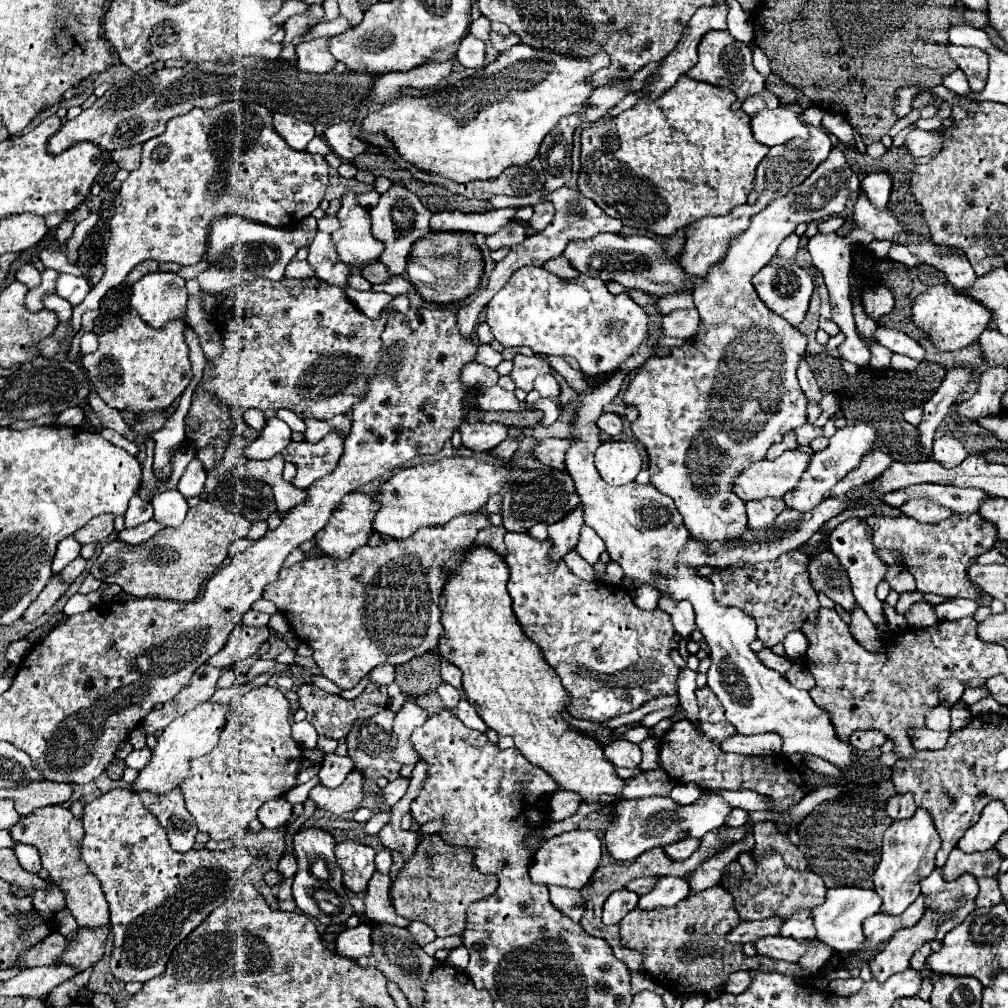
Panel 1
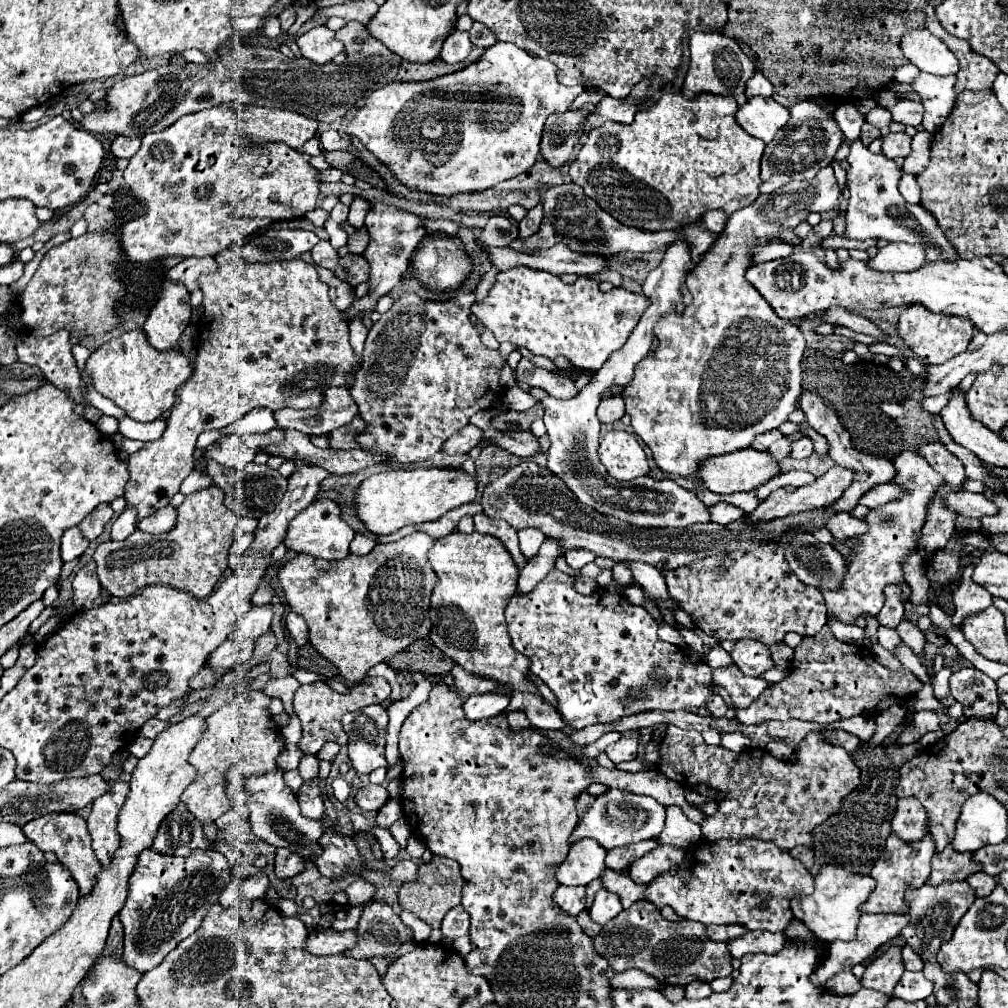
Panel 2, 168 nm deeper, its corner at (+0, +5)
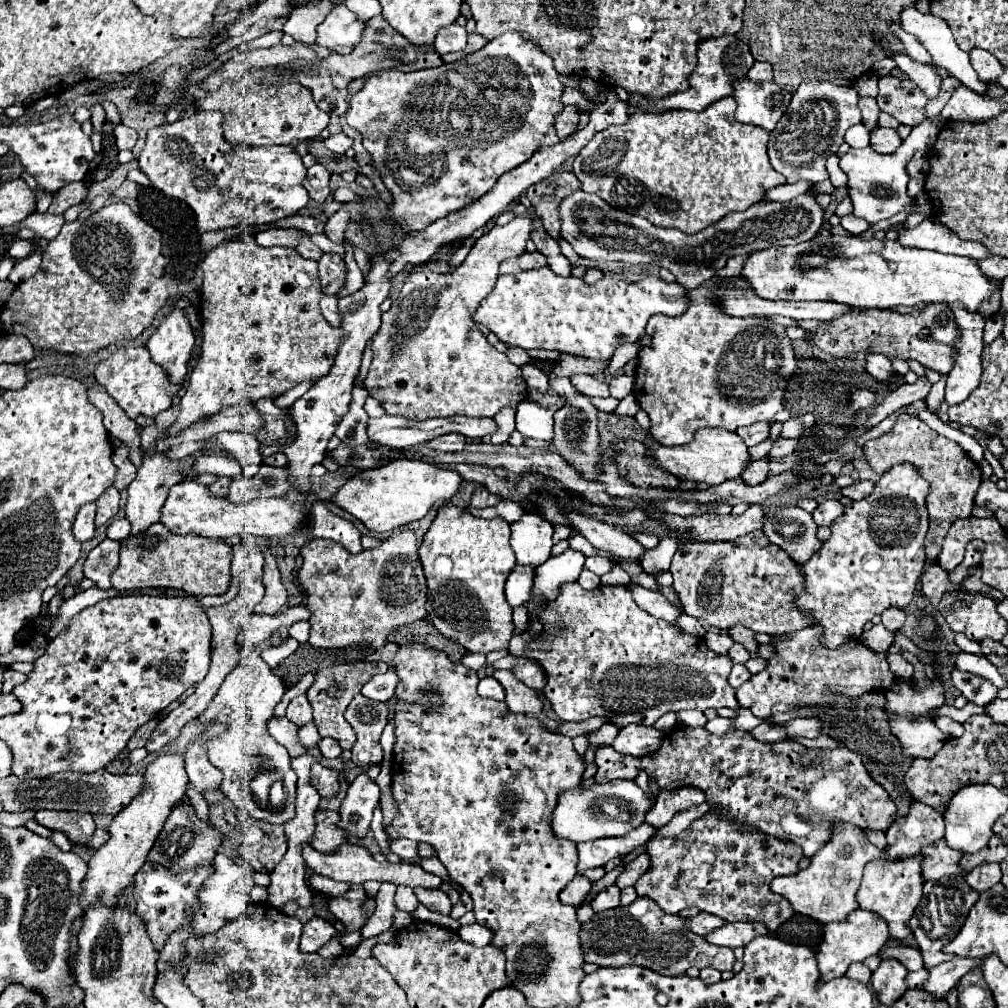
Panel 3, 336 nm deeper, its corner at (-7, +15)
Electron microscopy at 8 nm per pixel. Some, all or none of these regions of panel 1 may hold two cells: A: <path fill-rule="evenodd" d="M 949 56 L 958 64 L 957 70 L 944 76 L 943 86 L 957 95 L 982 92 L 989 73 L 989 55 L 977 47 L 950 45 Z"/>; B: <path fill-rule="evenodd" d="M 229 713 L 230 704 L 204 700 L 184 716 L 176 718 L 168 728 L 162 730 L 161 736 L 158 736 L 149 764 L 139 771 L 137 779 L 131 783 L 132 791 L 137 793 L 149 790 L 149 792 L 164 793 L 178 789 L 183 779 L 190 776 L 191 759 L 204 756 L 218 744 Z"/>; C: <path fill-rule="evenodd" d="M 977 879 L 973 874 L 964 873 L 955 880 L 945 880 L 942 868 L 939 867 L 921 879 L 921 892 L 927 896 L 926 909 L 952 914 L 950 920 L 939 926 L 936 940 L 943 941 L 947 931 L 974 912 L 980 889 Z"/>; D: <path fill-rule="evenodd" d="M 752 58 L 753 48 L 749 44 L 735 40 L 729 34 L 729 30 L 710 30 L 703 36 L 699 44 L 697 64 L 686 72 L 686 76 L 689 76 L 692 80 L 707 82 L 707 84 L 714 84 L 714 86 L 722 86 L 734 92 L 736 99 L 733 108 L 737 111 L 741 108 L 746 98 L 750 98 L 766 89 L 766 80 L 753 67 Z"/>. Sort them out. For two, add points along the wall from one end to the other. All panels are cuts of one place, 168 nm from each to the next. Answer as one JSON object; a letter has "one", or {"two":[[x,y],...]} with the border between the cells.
{"A":{"two":[[958,66],[966,76],[972,90]]},"B":"one","C":"one","D":"one"}

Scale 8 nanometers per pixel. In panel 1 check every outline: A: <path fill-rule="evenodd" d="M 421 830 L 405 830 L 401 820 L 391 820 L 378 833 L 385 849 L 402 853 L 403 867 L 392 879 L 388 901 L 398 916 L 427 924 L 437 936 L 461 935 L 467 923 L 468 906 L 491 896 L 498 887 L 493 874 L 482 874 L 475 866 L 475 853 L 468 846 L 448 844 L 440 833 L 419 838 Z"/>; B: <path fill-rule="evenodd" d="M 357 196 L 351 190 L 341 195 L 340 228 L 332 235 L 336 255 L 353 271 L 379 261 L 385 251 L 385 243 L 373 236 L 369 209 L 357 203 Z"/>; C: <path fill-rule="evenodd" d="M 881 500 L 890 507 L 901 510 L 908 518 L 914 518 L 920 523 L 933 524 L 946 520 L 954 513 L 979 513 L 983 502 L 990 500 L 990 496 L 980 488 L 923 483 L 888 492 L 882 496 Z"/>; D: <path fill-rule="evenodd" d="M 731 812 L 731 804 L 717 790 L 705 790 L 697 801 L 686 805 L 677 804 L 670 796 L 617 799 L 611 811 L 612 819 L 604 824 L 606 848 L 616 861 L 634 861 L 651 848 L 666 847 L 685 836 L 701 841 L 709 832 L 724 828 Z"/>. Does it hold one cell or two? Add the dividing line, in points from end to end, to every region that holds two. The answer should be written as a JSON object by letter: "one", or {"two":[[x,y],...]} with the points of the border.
{"A":{"two":[[420,838],[411,854],[404,861]]},"B":"one","C":{"two":[[898,508],[908,499],[925,498],[947,507],[953,513]]},"D":"one"}

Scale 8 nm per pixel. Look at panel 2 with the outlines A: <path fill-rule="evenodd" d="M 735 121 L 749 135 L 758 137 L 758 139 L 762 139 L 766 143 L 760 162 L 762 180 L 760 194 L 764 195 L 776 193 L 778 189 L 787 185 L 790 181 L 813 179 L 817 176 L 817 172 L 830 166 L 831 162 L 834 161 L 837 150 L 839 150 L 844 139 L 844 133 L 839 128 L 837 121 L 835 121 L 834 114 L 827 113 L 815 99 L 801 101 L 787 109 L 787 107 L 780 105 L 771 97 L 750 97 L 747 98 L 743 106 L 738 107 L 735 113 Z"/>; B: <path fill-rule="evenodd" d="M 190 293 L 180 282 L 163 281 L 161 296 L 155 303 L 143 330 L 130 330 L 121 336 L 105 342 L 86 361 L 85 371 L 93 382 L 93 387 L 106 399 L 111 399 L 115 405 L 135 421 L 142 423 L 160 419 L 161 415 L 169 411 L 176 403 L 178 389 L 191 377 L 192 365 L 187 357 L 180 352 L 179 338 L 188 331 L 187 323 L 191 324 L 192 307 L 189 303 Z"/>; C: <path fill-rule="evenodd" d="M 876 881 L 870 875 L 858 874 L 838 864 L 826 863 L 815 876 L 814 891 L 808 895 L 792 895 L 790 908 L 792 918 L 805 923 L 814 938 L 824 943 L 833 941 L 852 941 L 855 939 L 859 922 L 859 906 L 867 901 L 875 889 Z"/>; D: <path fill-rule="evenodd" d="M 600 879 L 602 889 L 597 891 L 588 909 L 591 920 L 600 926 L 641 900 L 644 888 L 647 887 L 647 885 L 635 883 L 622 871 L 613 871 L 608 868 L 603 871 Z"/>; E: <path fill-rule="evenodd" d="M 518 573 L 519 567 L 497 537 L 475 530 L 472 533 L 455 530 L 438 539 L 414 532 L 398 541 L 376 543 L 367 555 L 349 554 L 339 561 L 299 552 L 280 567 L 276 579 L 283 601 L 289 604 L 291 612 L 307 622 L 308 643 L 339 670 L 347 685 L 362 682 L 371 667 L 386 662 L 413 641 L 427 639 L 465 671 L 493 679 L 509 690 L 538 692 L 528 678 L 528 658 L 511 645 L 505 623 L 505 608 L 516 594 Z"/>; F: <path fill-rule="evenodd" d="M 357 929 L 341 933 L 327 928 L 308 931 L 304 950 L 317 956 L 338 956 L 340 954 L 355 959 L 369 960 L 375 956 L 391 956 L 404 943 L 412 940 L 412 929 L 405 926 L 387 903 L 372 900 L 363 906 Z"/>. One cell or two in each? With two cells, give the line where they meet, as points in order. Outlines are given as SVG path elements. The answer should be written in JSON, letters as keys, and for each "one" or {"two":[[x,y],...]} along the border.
{"A":{"two":[[790,109],[786,122],[766,144]]},"B":{"two":[[143,330],[145,338],[151,346],[162,351],[176,350],[179,352]]},"C":"one","D":{"two":[[602,888],[612,891],[624,909]]},"E":{"two":[[436,539],[426,552],[427,562],[437,579],[429,598],[430,639]]},"F":{"two":[[354,930],[356,943],[342,953]]}}

